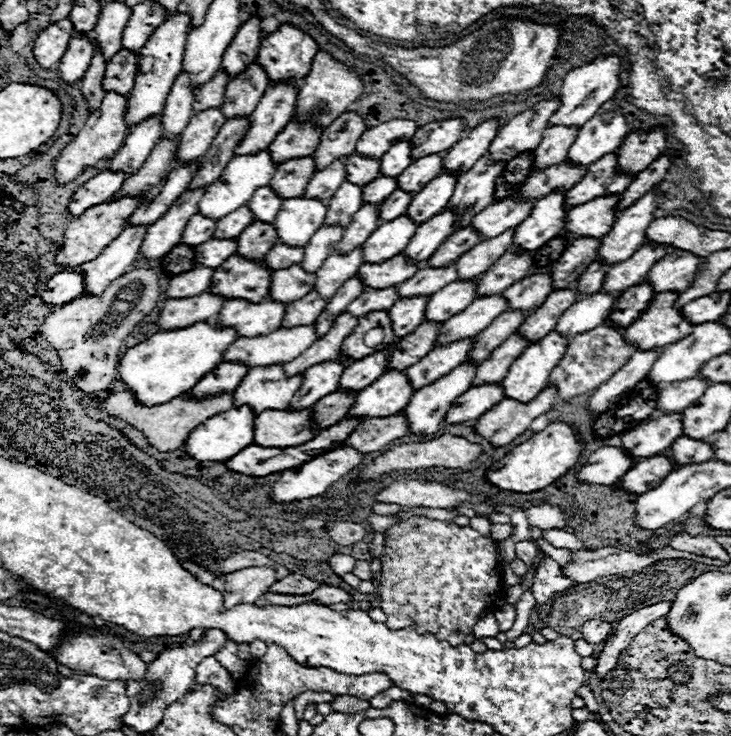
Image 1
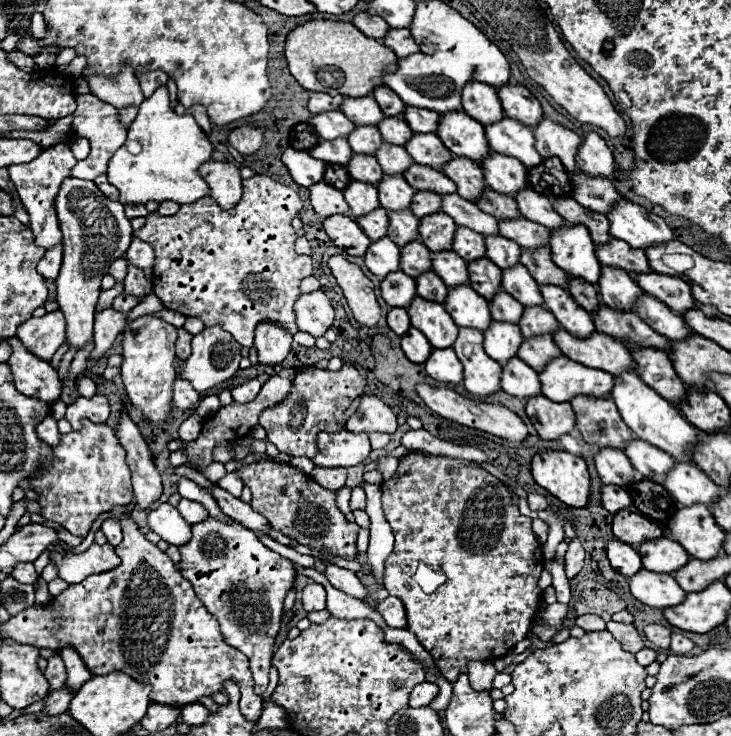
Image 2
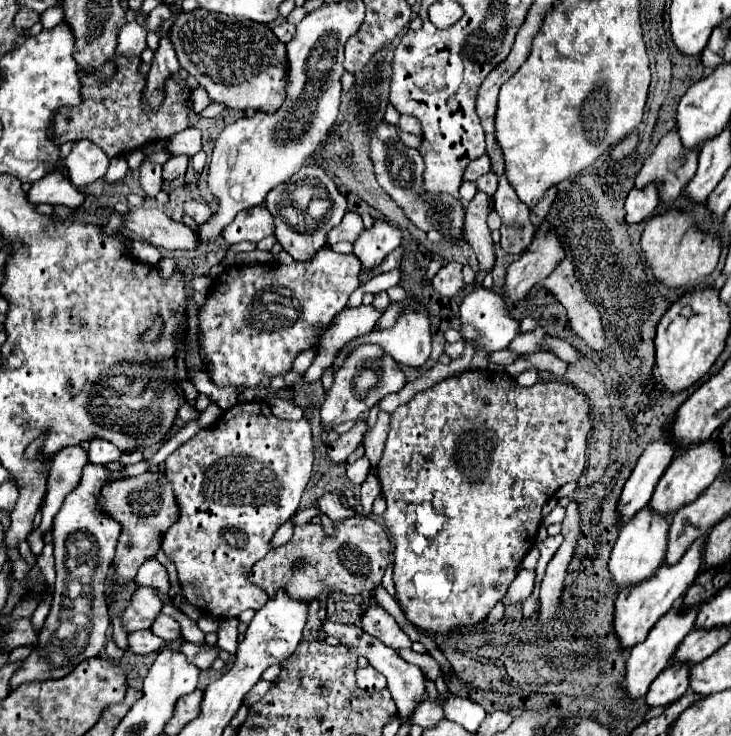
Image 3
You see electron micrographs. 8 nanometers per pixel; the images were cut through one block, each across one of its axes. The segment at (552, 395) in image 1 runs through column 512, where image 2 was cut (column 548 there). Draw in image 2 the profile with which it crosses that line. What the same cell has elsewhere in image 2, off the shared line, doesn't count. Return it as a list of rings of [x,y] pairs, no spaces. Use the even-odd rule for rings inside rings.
[[[544,396],[528,398],[526,414],[544,440],[556,440],[576,426],[576,416],[568,402],[564,402],[564,406],[556,406],[556,402],[548,402],[548,398]]]

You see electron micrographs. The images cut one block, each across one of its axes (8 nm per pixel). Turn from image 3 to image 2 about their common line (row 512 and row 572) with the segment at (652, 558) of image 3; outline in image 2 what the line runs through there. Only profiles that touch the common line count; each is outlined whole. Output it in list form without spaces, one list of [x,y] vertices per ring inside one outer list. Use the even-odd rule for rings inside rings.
[[[644,568],[630,578],[630,592],[636,600],[652,608],[676,606],[686,596],[670,574],[648,574]]]

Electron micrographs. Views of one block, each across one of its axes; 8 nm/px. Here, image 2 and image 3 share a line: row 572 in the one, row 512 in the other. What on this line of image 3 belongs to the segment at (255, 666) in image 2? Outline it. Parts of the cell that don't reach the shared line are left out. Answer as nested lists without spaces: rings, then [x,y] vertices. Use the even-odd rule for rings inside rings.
[[[238,402],[226,410],[212,428],[200,430],[166,458],[166,478],[174,486],[180,520],[168,528],[162,550],[176,562],[186,604],[216,618],[232,618],[240,616],[246,608],[260,610],[260,606],[268,602],[268,594],[260,586],[252,586],[248,574],[252,566],[272,550],[270,540],[274,532],[296,514],[300,496],[312,474],[312,460],[308,418],[304,416],[300,422],[276,418],[266,402]]]

